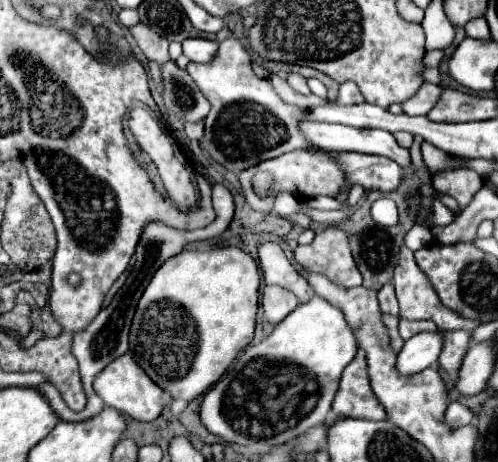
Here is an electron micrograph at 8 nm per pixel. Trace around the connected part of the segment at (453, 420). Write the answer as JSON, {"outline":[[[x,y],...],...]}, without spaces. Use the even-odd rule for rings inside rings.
{"outline":[[[458,401],[450,403],[448,409],[446,409],[446,423],[448,423],[450,427],[470,425],[472,419],[474,419],[474,413],[472,413],[466,405],[462,405],[462,403],[458,403]]]}

